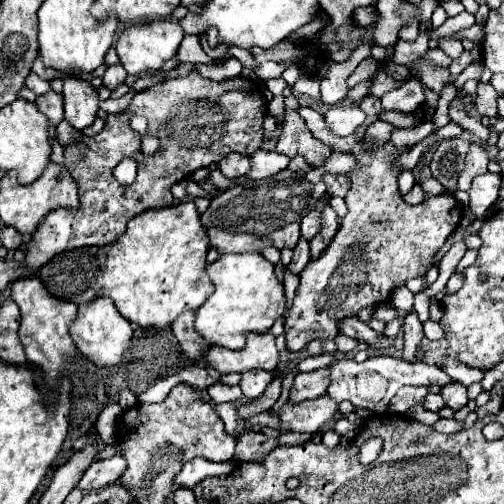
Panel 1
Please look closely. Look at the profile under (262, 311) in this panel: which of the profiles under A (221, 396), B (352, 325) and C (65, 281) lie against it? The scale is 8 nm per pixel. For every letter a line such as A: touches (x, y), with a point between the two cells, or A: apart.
A: apart
B: apart
C: touches (213, 286)

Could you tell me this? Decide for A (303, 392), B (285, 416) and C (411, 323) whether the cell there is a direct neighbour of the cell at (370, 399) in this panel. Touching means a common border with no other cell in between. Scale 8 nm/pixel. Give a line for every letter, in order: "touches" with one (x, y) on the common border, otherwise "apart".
A: touches (329, 378)
B: touches (332, 398)
C: touches (410, 361)

